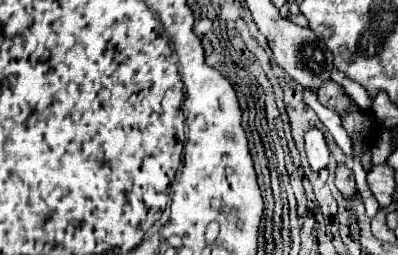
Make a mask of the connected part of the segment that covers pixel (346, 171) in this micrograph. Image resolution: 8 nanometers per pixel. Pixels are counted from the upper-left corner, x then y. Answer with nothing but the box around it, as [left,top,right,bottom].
[335,163,355,197]

